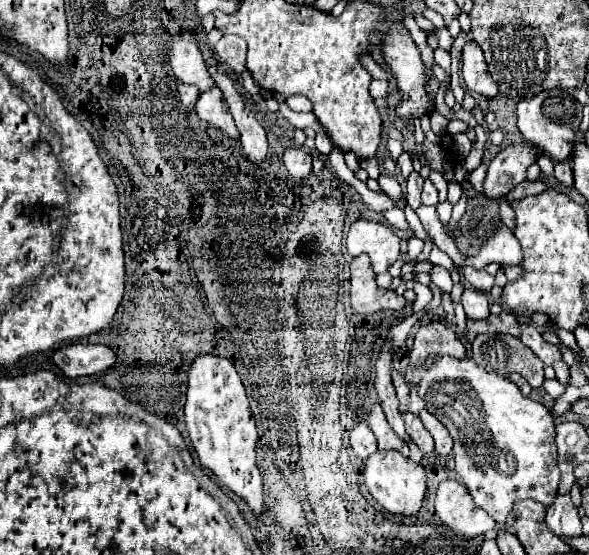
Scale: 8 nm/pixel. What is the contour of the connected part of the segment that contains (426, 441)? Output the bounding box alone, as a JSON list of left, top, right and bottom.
[403,413,433,453]

